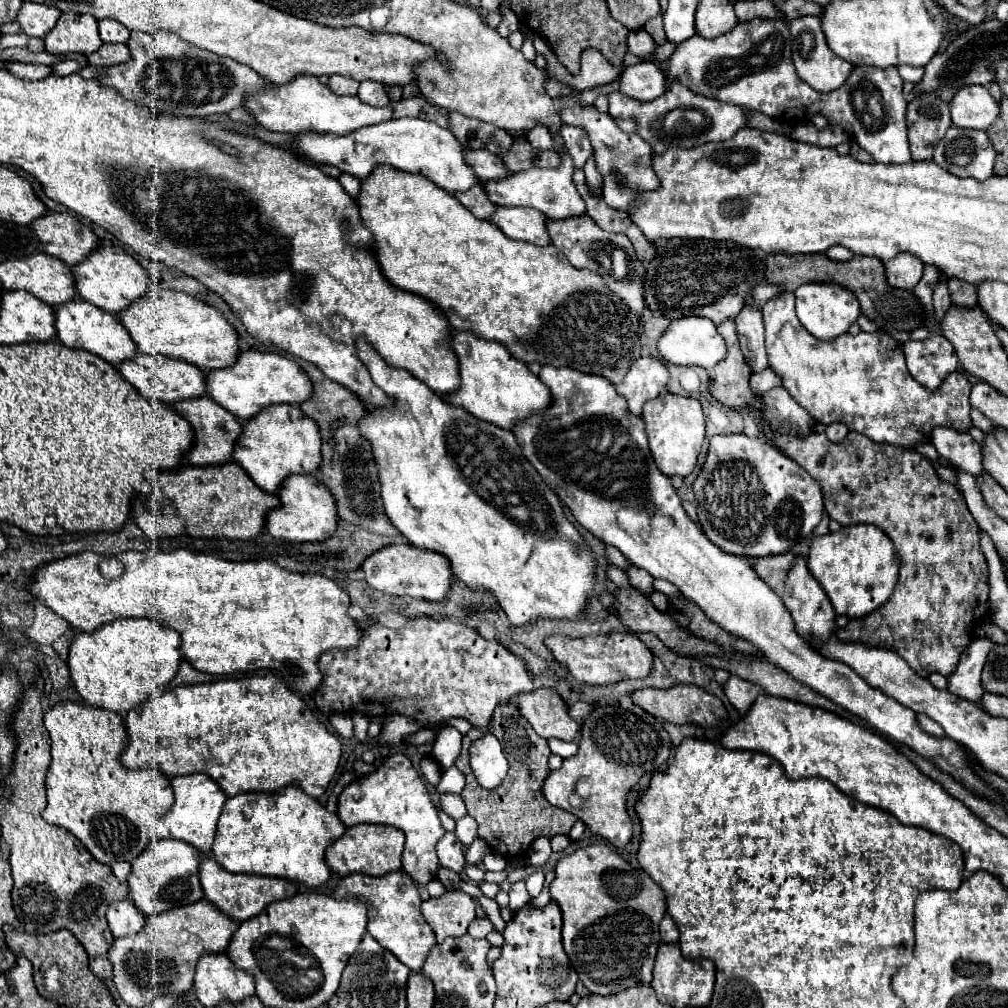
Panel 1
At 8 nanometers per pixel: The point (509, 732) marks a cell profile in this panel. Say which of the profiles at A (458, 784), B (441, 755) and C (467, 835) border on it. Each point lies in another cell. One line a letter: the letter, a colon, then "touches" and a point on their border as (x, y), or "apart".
A: touches (464, 777)
B: touches (460, 750)
C: touches (475, 822)

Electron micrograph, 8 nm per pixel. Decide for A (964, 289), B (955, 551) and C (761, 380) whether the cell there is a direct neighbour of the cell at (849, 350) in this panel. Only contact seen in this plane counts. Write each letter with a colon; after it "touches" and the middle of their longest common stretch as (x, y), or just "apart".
A: apart
B: touches (880, 442)
C: touches (776, 373)

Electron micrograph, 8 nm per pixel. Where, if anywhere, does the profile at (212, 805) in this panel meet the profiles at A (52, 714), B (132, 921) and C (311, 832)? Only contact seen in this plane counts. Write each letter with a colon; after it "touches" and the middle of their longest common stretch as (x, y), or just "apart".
A: touches (172, 804)
B: apart
C: touches (216, 826)

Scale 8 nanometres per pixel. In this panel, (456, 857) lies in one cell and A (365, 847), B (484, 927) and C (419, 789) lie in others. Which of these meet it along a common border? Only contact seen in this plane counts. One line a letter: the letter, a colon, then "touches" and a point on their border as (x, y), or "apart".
A: apart
B: apart
C: touches (436, 850)

